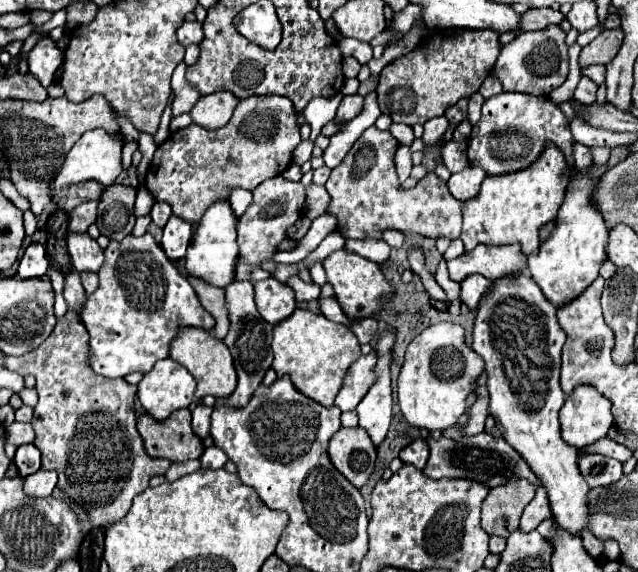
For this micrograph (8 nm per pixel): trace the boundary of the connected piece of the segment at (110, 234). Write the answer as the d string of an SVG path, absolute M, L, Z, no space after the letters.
M111 184L103 190L99 200L99 218L95 222L103 236L109 240L123 240L127 234L131 234L135 224L135 196L137 190L123 184Z

